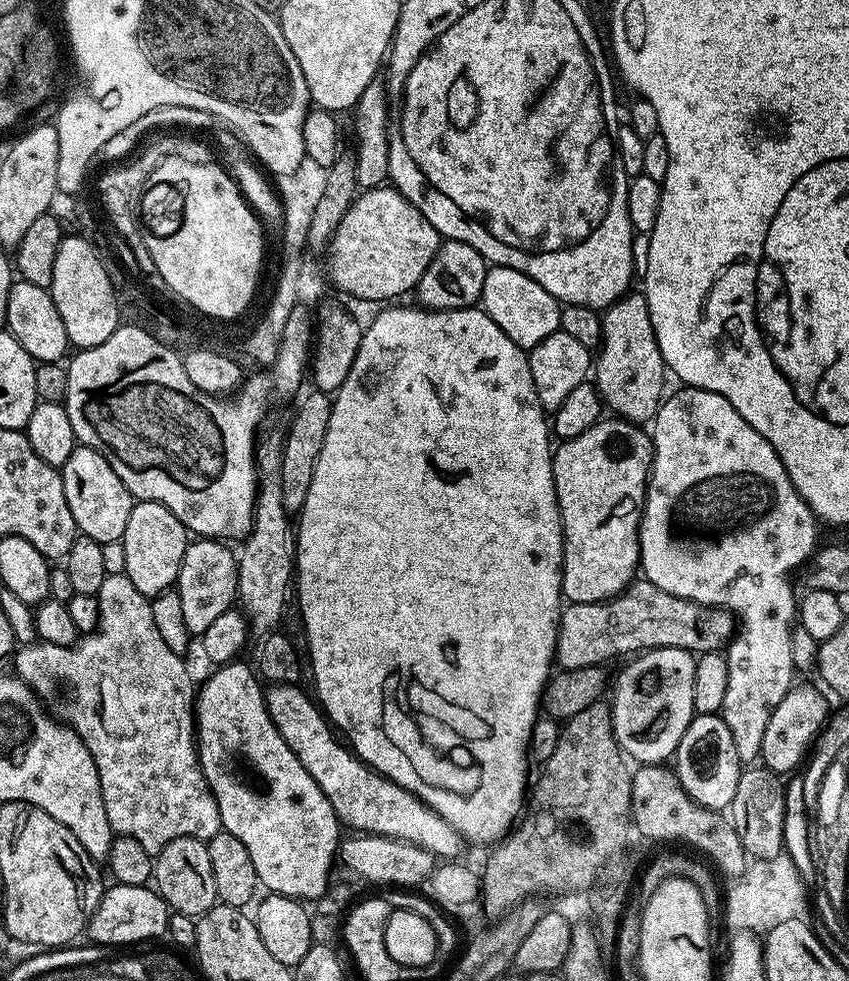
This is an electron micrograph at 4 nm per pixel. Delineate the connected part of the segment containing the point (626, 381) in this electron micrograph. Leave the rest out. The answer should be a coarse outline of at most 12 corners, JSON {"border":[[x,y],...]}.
{"border":[[643,291],[603,309],[594,383],[609,413],[643,425],[666,365]]}

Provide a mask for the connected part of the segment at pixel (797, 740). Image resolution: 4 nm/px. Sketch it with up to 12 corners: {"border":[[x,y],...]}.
{"border":[[808,684],[774,706],[759,759],[795,773],[830,716]]}

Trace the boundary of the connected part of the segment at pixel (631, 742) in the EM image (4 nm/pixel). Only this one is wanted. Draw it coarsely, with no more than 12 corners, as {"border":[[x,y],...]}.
{"border":[[651,648],[610,688],[620,751],[664,764],[696,712],[696,656]]}

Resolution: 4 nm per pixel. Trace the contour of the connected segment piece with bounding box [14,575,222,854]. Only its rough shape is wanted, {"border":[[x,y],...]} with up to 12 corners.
{"border":[[128,576],[14,672],[86,742],[116,836],[221,832],[184,656]]}

